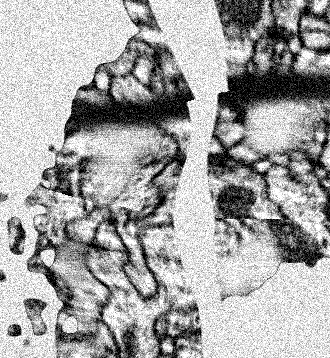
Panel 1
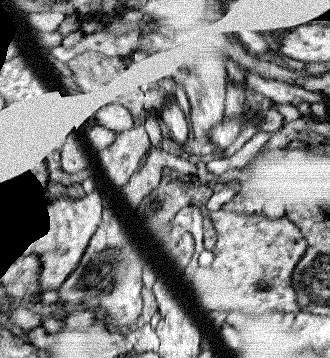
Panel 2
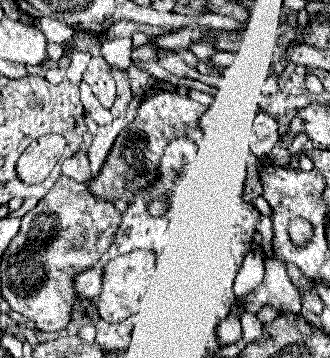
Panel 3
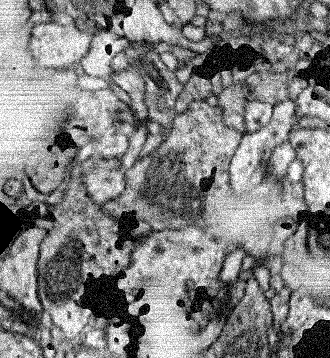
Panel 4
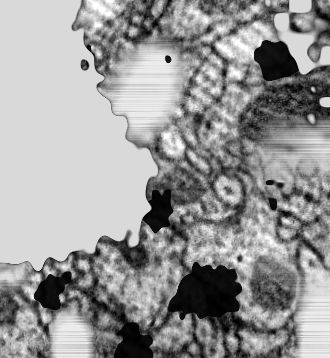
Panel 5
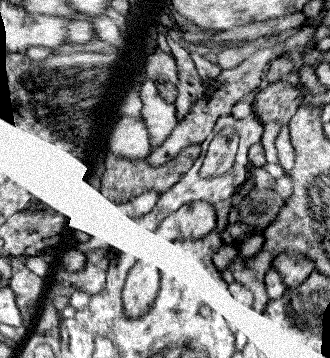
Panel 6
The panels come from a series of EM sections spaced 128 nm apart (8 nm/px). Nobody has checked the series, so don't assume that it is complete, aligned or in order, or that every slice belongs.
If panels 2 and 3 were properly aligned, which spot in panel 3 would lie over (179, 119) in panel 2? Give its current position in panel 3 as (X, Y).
(140, 59)

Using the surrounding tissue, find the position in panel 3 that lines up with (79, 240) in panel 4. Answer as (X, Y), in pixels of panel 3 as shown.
(51, 229)

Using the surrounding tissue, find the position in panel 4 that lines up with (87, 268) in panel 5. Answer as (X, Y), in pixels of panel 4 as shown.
(245, 273)

